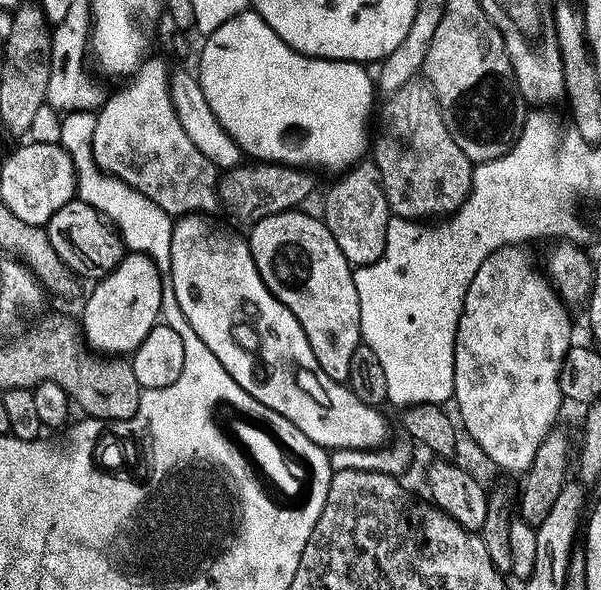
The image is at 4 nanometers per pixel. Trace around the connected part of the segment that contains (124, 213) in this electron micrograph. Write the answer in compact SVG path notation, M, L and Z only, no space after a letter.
M83 170L83 189L77 194L82 201L99 211L107 222L113 224L130 253L146 254L155 261L160 271L170 271L170 248L175 222L157 203L145 197L140 190L134 190L132 186L125 185L119 178L108 176L102 170Z

